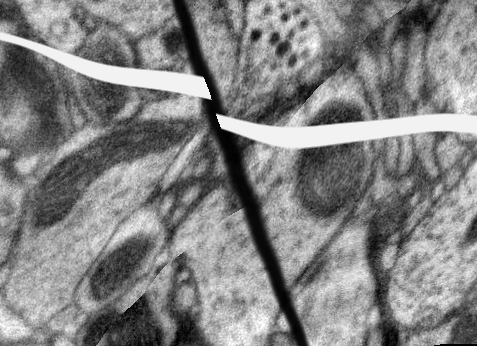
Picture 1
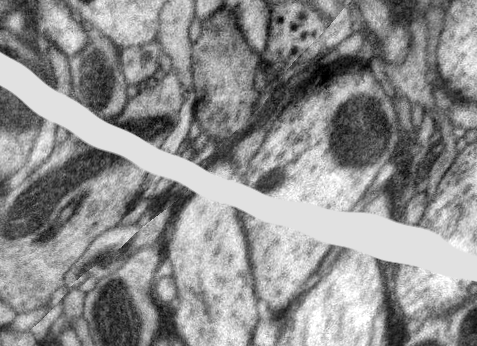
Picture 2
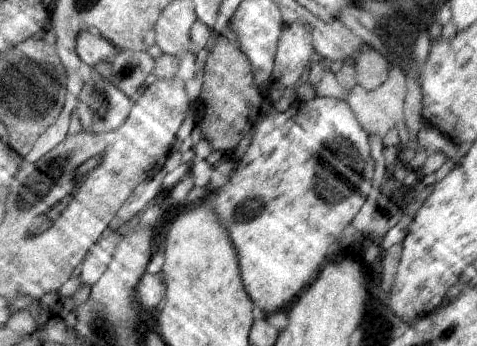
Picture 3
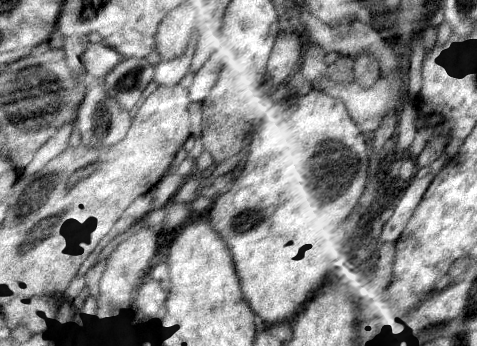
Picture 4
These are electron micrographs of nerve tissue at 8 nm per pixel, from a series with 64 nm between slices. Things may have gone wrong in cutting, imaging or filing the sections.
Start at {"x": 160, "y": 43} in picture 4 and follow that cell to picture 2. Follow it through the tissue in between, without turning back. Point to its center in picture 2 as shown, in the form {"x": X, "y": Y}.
{"x": 172, "y": 38}

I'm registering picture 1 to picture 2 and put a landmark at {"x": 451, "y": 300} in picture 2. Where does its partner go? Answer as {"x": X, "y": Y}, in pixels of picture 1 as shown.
{"x": 439, "y": 306}

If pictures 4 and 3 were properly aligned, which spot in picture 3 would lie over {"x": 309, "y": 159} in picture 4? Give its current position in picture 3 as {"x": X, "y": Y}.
{"x": 315, "y": 164}

